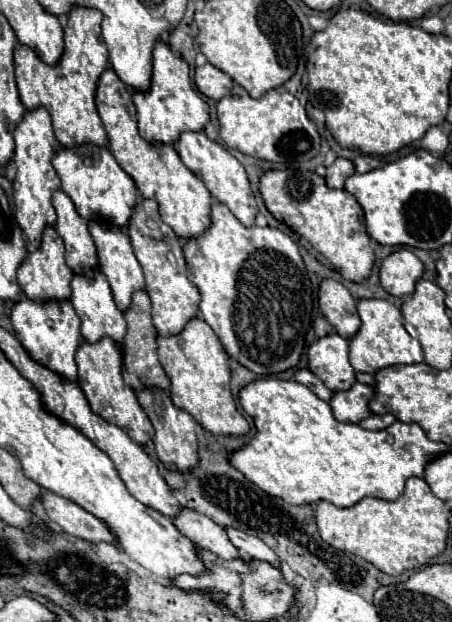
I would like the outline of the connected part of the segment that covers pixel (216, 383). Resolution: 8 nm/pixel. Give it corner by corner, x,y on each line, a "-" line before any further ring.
192,319
182,333
172,337
158,337
160,363
170,379
170,397
176,407
190,413
208,433
242,437
250,431
250,423
236,409
230,391
230,365
220,339
206,321

